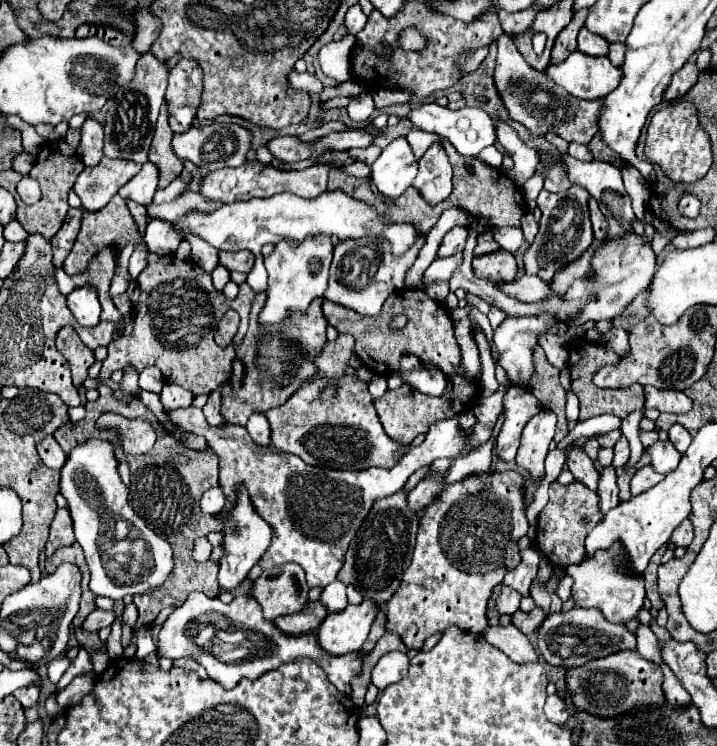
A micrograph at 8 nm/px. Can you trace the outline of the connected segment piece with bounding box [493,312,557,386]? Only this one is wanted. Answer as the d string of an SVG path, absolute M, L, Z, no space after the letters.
M543 312L539 316L507 316L499 328L495 328L495 334L493 334L493 344L499 352L499 366L507 372L507 378L511 384L515 386L527 386L533 372L535 372L535 366L533 366L533 352L535 348L539 346L539 336L547 334L549 330L553 330L557 322L553 320L553 316L549 316L549 312Z

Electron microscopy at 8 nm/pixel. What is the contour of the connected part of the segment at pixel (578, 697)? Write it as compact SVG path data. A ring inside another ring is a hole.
M621 650L605 658L591 660L589 664L569 668L567 672L567 686L573 692L573 702L577 710L591 712L595 716L619 716L621 712L629 712L633 708L649 708L651 704L663 704L663 674L661 670L639 656L637 650Z

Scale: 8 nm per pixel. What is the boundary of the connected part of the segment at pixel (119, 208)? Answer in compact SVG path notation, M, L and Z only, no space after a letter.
M117 194L117 196L111 198L111 202L105 208L101 208L97 212L85 212L81 232L75 240L75 246L73 246L71 254L67 256L67 260L63 264L63 270L67 274L81 274L83 270L87 270L90 260L97 255L101 248L109 247L118 254L121 248L124 248L130 242L139 246L139 244L143 244L143 236L137 228L137 222L133 220L131 212L125 206L125 200L121 200L121 196Z

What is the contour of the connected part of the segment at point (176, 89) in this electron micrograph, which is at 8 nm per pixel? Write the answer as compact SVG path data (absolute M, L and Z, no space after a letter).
M183 58L171 68L165 100L169 102L171 130L177 134L187 132L201 102L201 66L197 60Z

